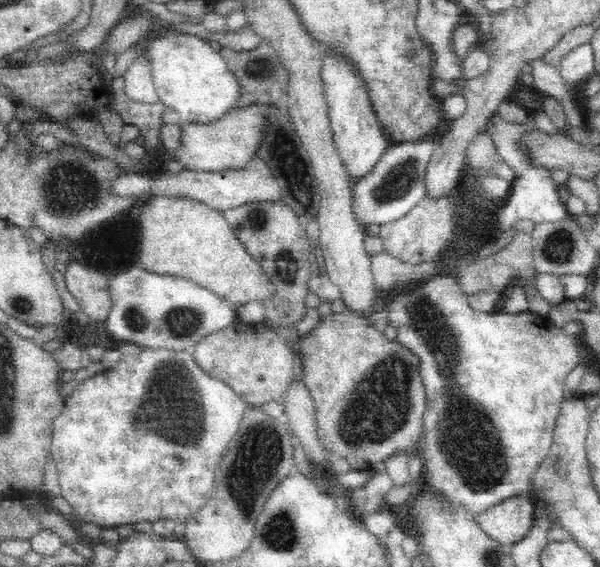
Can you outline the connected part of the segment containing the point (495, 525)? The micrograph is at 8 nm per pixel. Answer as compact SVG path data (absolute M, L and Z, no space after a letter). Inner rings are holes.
M521 494L486 509L476 519L480 528L492 540L510 547L522 542L531 533L535 518L533 500L528 494Z

